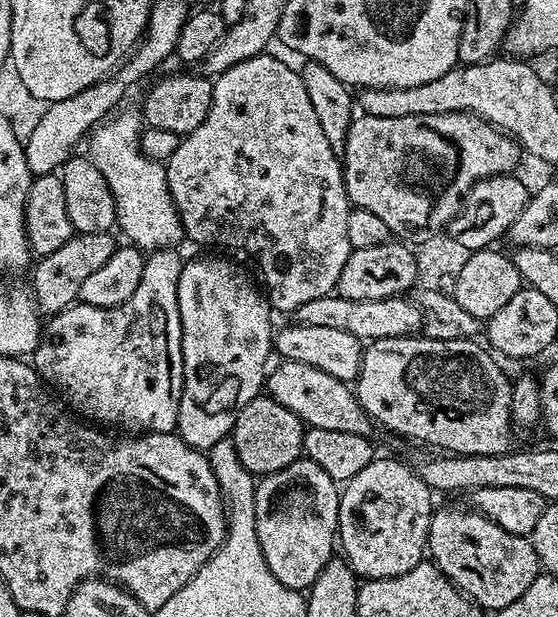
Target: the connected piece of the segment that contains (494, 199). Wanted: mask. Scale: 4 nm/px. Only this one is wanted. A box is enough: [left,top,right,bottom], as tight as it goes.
[446,175,530,251]

